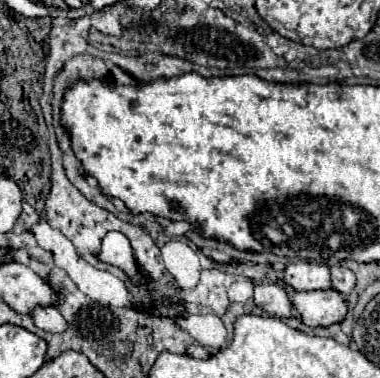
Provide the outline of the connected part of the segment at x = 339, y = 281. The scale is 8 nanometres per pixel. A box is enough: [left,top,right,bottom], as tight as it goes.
[331,266,355,296]

